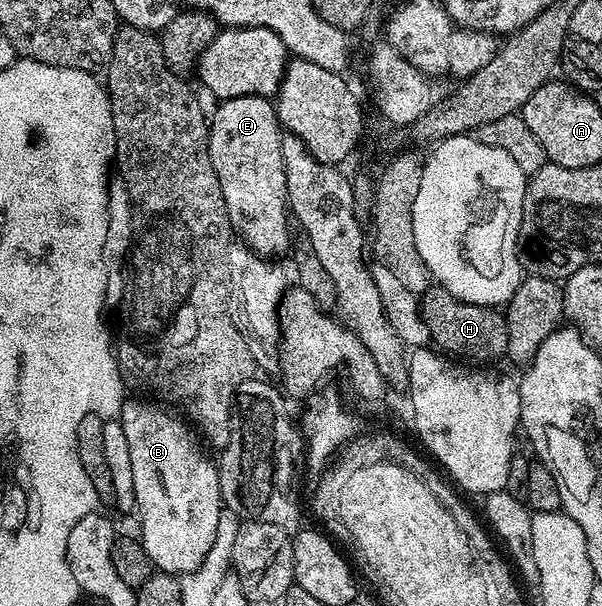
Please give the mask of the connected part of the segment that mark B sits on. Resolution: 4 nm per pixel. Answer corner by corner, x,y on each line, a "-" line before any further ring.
127,398
120,416
124,438
128,441
128,454
132,456
134,505
138,523
142,526
140,541
157,570
181,577
200,566
204,557
208,557
208,549
212,549
212,540
216,538
216,525
220,525
220,513
224,509
218,469
215,460
206,456
207,448
185,418
179,417
161,402
146,399

